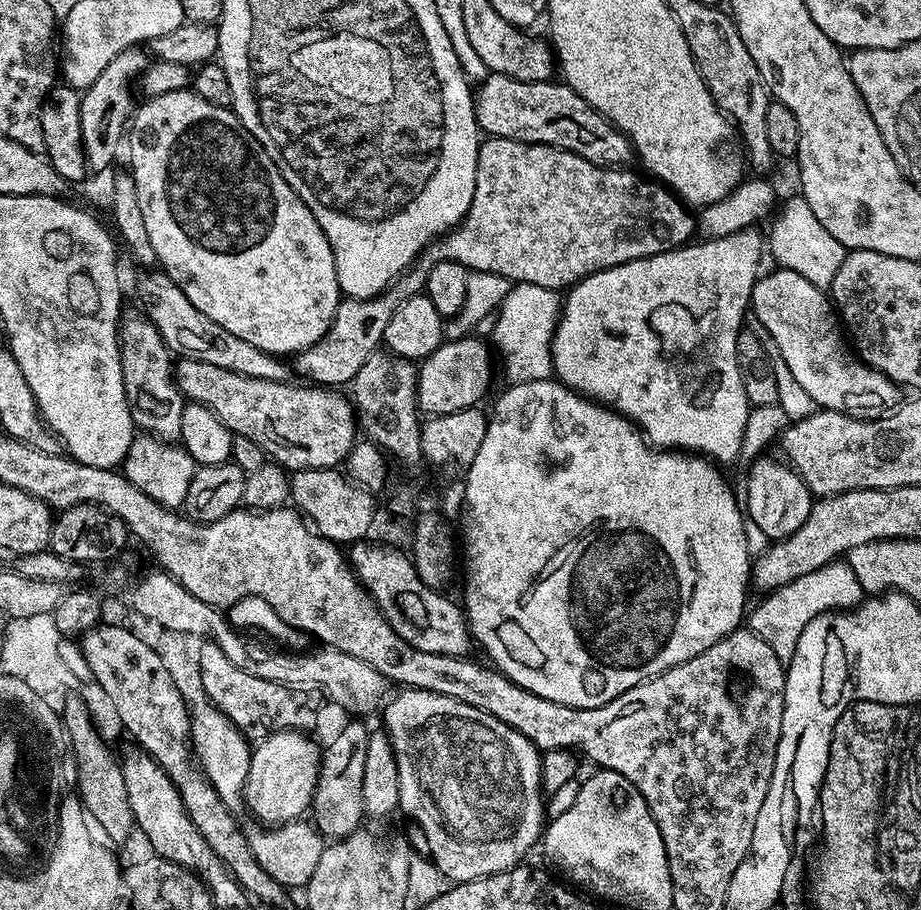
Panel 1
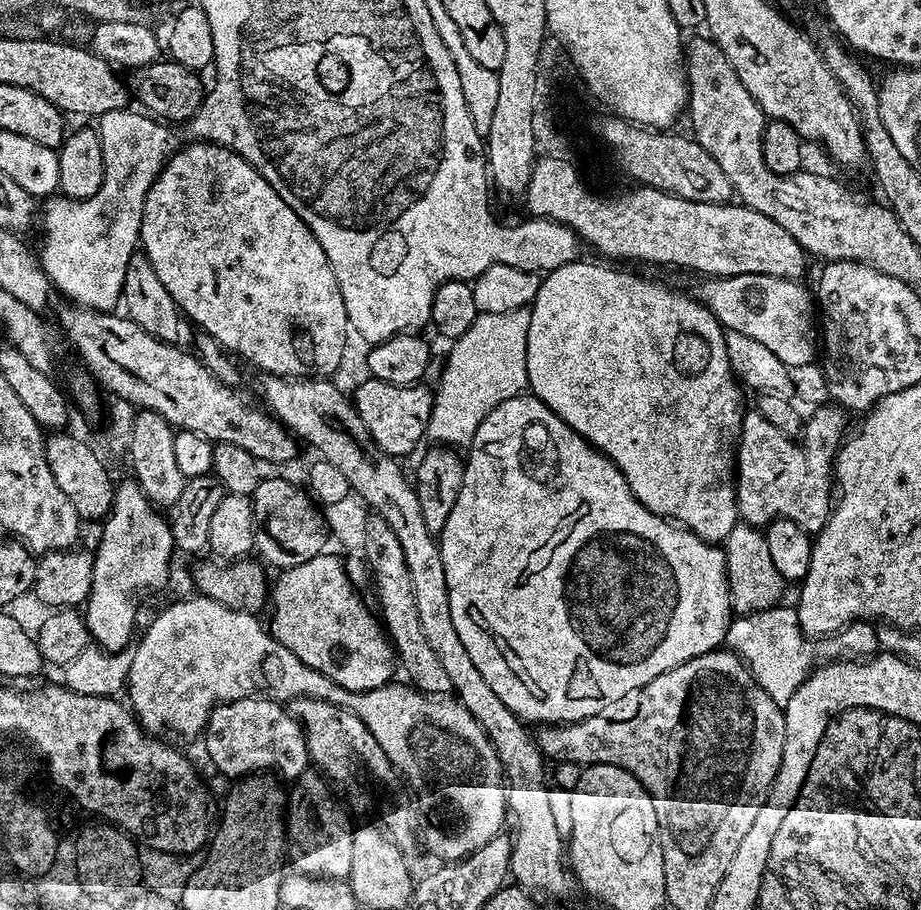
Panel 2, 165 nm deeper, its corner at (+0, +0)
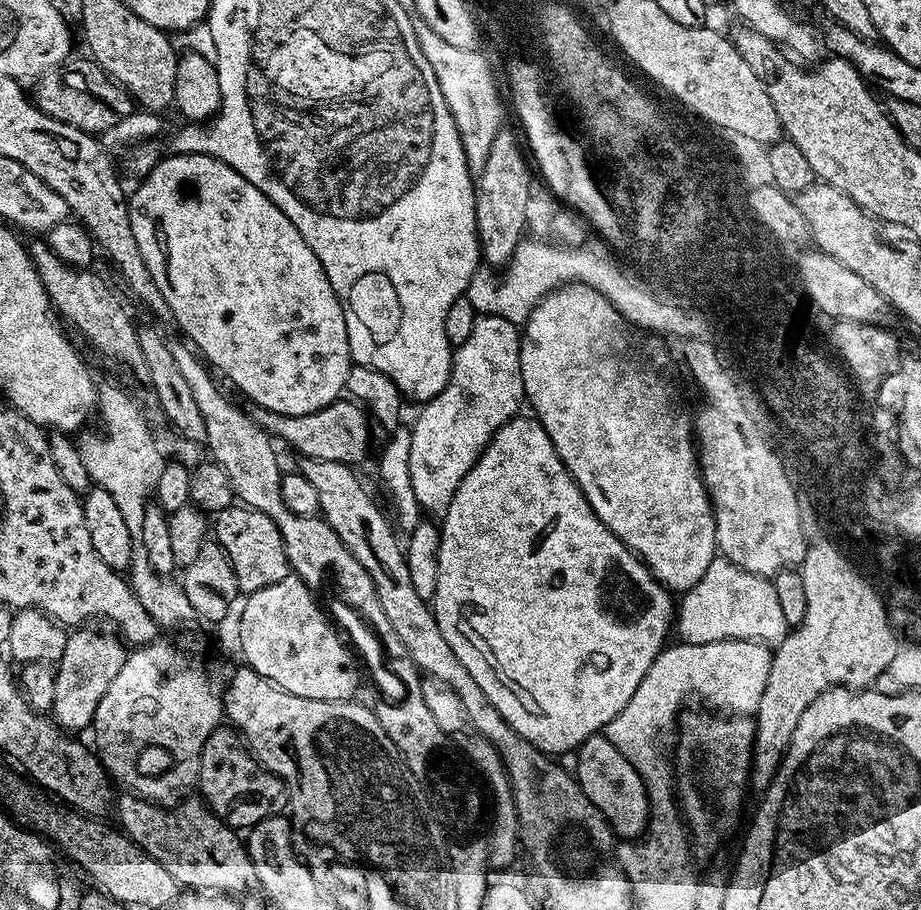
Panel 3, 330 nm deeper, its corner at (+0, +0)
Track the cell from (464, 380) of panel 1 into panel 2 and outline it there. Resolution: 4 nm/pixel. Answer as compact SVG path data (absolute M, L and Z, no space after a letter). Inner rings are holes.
M371 378L364 381L356 388L354 405L356 413L366 422L366 430L370 430L370 438L388 456L405 458L423 441L428 435L428 423L432 413L431 387L424 388L423 383L418 384L391 384Z

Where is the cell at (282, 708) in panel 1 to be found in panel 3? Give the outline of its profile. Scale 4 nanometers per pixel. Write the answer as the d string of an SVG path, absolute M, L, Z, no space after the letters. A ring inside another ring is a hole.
M231 726L215 728L202 746L199 795L212 812L237 830L253 828L267 816L277 815L286 804L286 789L279 776L267 772L248 751L239 731Z

